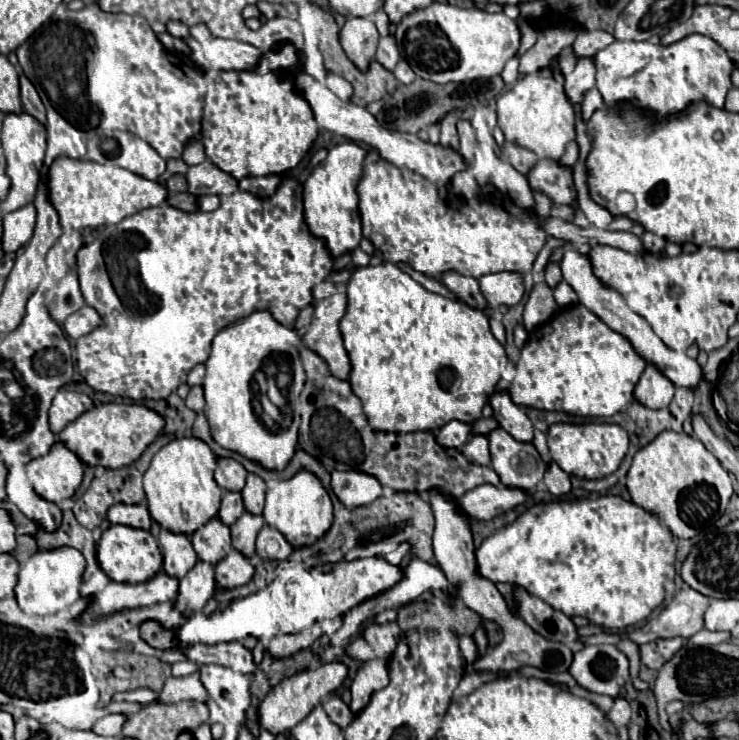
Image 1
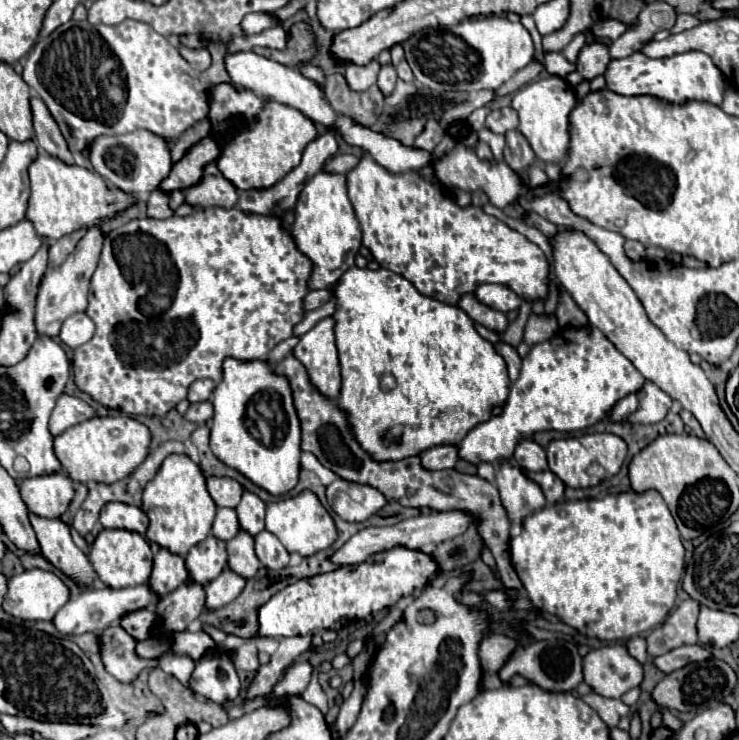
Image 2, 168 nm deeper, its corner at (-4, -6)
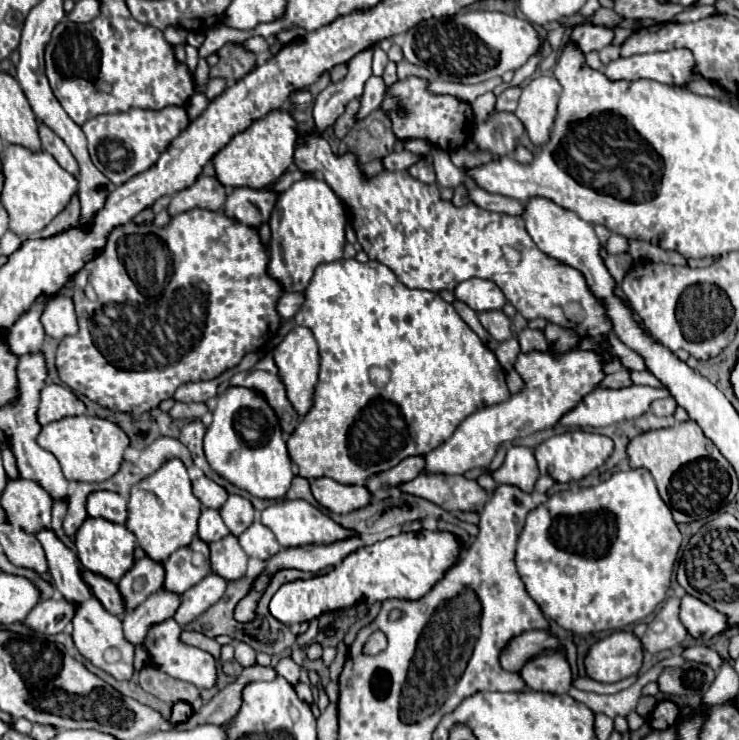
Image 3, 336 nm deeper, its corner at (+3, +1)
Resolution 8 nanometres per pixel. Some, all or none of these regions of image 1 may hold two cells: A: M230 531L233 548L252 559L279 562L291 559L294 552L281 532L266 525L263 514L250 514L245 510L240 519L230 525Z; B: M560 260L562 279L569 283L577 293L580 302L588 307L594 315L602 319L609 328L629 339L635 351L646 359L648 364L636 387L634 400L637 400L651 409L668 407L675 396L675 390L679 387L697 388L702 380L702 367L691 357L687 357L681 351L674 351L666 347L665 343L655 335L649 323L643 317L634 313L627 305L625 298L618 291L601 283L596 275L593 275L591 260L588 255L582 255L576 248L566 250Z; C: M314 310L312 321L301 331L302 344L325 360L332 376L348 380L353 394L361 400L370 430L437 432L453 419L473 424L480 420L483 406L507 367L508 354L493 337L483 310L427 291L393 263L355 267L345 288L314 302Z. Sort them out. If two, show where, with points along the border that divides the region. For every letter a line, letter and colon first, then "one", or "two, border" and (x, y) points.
A: two, border (265, 523), (258, 531), (255, 539), (256, 556)
B: two, border (648, 364), (654, 364), (678, 387)
C: two, border (344, 288), (347, 300), (346, 311), (340, 319), (338, 326), (350, 363), (348, 379)

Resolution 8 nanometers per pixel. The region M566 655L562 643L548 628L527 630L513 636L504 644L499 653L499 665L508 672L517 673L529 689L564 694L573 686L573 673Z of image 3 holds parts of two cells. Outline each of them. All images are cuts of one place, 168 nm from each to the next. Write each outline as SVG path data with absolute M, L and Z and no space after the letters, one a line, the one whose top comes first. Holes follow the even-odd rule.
M549 629L527 630L513 636L499 653L499 665L508 672L519 672L530 658L547 647L558 647L560 640Z
M562 643L558 647L547 647L545 650L539 651L539 654L534 655L533 658L530 658L522 667L519 667L517 674L522 677L522 681L526 683L529 689L546 691L551 694L568 693L570 687L573 686L573 673L566 655Z

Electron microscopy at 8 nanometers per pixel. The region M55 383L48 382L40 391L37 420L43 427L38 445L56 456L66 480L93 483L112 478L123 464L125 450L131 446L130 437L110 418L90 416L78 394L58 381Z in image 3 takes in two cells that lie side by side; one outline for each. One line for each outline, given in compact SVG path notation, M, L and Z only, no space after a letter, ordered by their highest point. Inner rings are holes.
M58 381L55 383L48 382L48 385L40 391L37 420L41 426L62 418L87 414L86 406L78 394Z
M81 416L62 418L42 427L37 439L38 445L51 452L58 459L64 477L69 481L104 482L112 478L120 464L123 464L124 452L131 446L131 439L125 430L110 418Z

